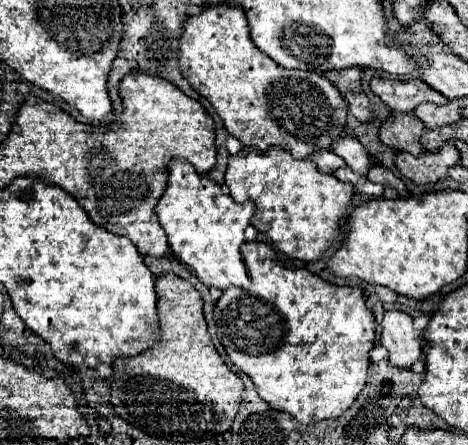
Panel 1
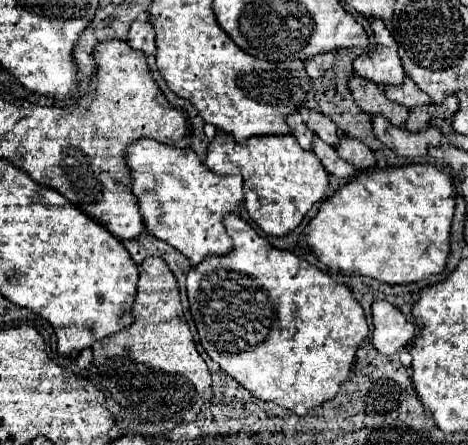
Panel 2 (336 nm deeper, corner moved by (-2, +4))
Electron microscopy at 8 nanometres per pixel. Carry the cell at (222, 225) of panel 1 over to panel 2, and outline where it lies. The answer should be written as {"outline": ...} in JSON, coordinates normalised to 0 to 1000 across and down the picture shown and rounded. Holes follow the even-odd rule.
{"outline":[[[316,310],[274,328],[269,355],[278,360],[286,436],[316,521],[372,553],[415,598],[440,575],[483,575],[496,566],[474,490],[521,449],[517,396],[466,396],[406,333],[385,337]]]}

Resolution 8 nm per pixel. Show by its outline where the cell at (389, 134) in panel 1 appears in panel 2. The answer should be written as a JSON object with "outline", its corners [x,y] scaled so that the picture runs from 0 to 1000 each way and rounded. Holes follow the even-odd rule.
{"outline":[[[756,171],[756,180],[748,180],[748,202],[752,202],[752,220],[761,225],[765,243],[786,252],[791,261],[816,256],[842,283],[855,283],[855,288],[868,283],[872,247],[863,238],[842,234],[838,225],[829,225],[816,193],[799,189],[791,180],[778,180],[769,171]]]}

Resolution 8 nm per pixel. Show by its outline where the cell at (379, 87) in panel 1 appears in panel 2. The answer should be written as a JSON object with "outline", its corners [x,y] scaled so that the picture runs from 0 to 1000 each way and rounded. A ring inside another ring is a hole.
{"outline":[[[791,45],[791,58],[799,67],[803,108],[786,126],[769,126],[756,135],[761,166],[812,193],[859,189],[868,171],[863,171],[859,135],[850,126],[850,103],[833,67],[821,58],[816,45]]]}

